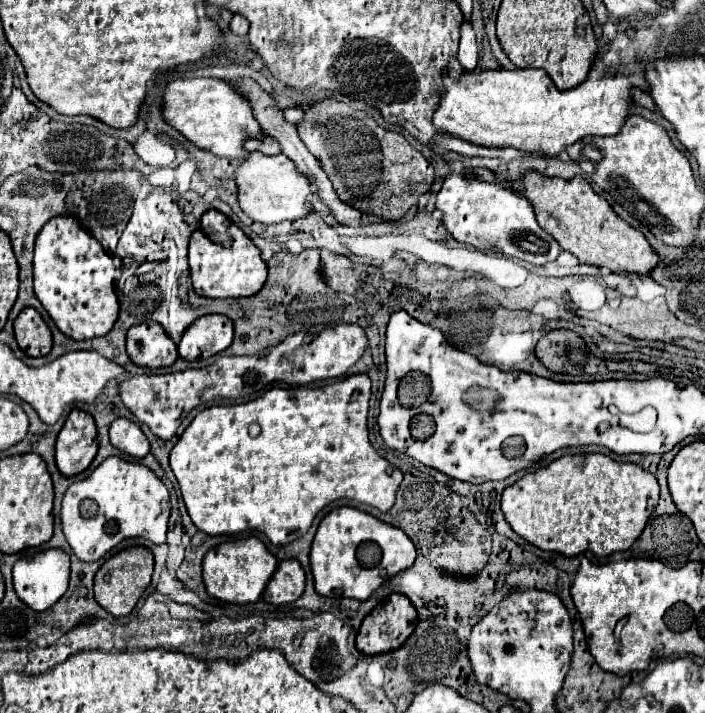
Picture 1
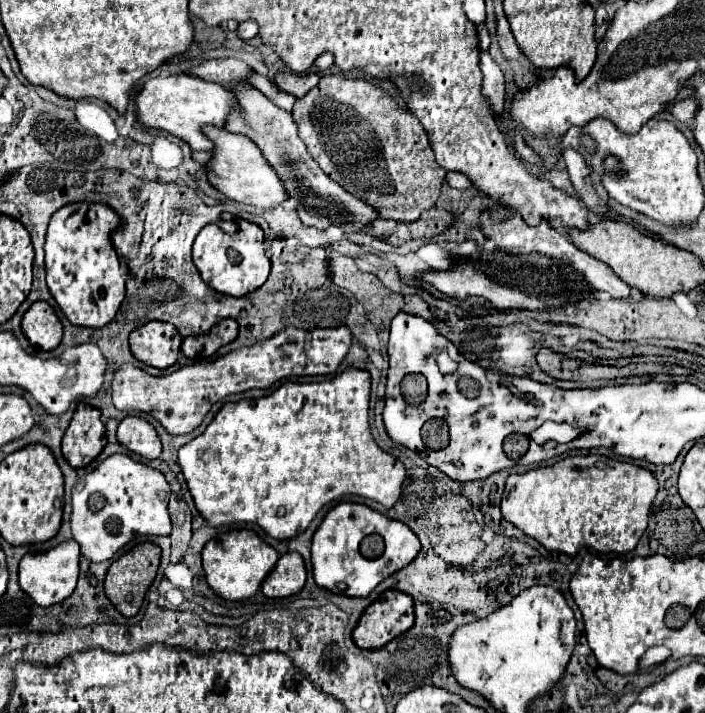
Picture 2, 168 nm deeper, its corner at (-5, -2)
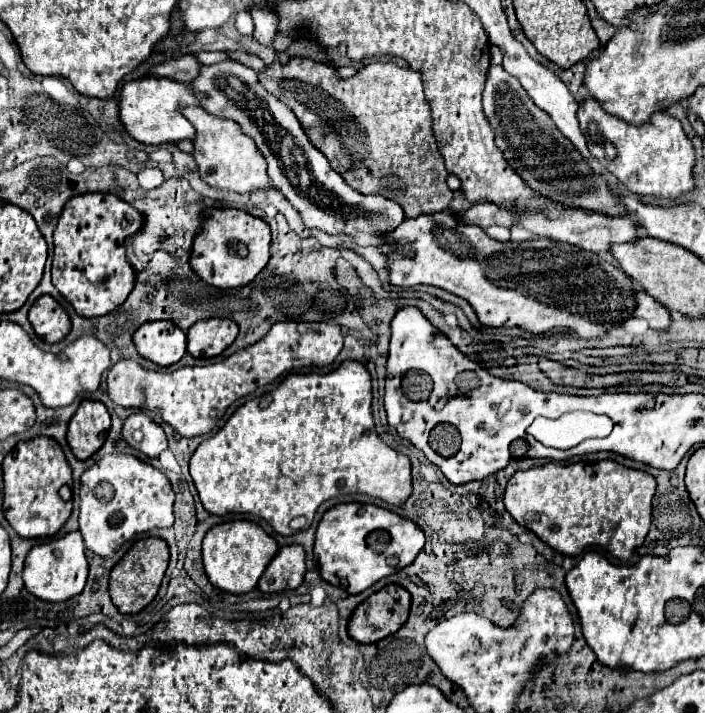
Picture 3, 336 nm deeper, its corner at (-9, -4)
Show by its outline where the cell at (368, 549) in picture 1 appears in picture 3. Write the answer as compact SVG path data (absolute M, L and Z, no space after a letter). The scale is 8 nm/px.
M341 502L331 506L317 526L315 566L329 584L345 588L349 594L359 594L383 576L411 564L423 550L423 544L425 534L413 520L375 504Z

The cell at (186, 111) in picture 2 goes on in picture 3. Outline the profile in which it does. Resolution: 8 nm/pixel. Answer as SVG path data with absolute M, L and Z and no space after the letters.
M145 76L139 80L129 80L123 84L119 94L119 120L127 134L141 144L163 144L175 140L193 140L195 132L191 122L179 114L179 106L187 104L201 104L191 90L191 84L179 84L169 78L155 78Z

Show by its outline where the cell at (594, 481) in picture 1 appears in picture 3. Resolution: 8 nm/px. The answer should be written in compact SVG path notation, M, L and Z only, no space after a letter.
M613 460L557 464L547 462L511 476L505 488L505 508L515 522L529 528L553 550L579 556L585 546L599 544L615 558L629 560L645 542L651 526L655 480L643 470L625 468Z

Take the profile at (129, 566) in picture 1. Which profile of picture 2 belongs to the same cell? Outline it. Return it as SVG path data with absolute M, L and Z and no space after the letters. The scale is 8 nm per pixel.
M145 542L135 546L133 550L129 550L127 554L123 554L121 558L117 558L105 576L105 594L107 598L113 602L113 606L127 618L135 616L145 600L145 594L151 586L151 582L155 580L157 568L159 568L159 558L161 558L161 548L157 544Z

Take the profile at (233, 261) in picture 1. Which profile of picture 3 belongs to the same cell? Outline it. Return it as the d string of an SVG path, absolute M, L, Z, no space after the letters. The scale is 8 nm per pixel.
M205 208L201 230L197 232L189 264L211 286L237 288L249 284L269 262L269 224L249 212L235 208Z

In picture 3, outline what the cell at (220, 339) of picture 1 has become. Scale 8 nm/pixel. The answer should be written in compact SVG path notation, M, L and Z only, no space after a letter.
M229 318L199 320L187 330L187 352L195 358L217 356L237 338L237 332L237 324Z

